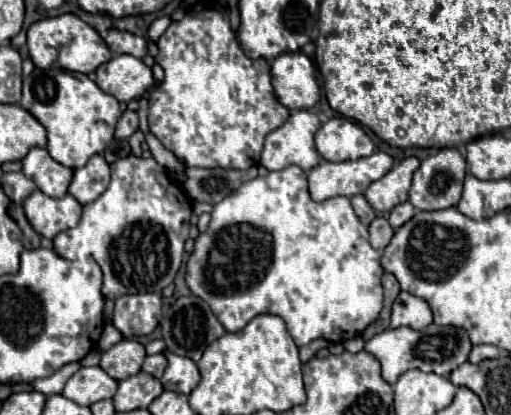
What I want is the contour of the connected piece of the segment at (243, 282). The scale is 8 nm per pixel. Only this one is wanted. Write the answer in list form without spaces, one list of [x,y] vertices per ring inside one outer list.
[[[289,166],[285,170],[279,172],[269,172],[267,176],[257,176],[249,182],[245,182],[241,186],[241,190],[237,190],[235,194],[231,194],[229,198],[223,198],[217,206],[213,206],[211,212],[211,224],[207,228],[207,232],[199,234],[199,238],[195,240],[195,252],[189,256],[187,262],[187,274],[185,274],[185,282],[189,286],[189,290],[199,296],[201,300],[205,300],[213,314],[217,316],[217,320],[225,326],[227,332],[237,332],[243,330],[255,316],[259,314],[277,314],[285,320],[287,330],[291,334],[291,338],[295,340],[297,346],[305,346],[311,340],[323,338],[327,342],[347,342],[355,336],[359,336],[371,322],[375,322],[379,318],[379,312],[383,308],[383,288],[381,288],[381,276],[383,276],[383,266],[381,266],[381,254],[377,250],[371,248],[369,244],[369,231],[365,224],[361,224],[361,220],[355,216],[349,198],[345,196],[335,196],[331,200],[323,200],[323,202],[313,202],[309,198],[307,192],[307,176],[301,168],[297,166]]]

